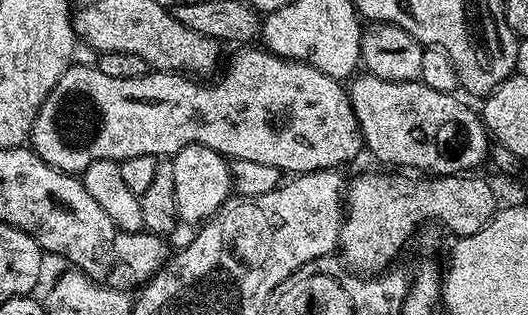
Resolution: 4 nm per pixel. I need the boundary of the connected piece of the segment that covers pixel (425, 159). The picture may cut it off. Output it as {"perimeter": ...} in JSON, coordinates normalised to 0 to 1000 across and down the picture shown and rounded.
{"perimeter":[[[691,229],[665,244],[659,260],[659,295],[667,356],[674,356],[674,381],[682,394],[686,444],[695,479],[703,476],[739,533],[769,533],[778,527],[784,546],[813,546],[822,559],[839,552],[871,552],[903,543],[913,511],[922,511],[932,476],[932,441],[920,397],[913,390],[911,359],[890,337],[881,337],[867,314],[866,295],[843,298],[826,292],[826,279],[811,279],[797,254],[780,260],[744,260],[716,248]]]}

